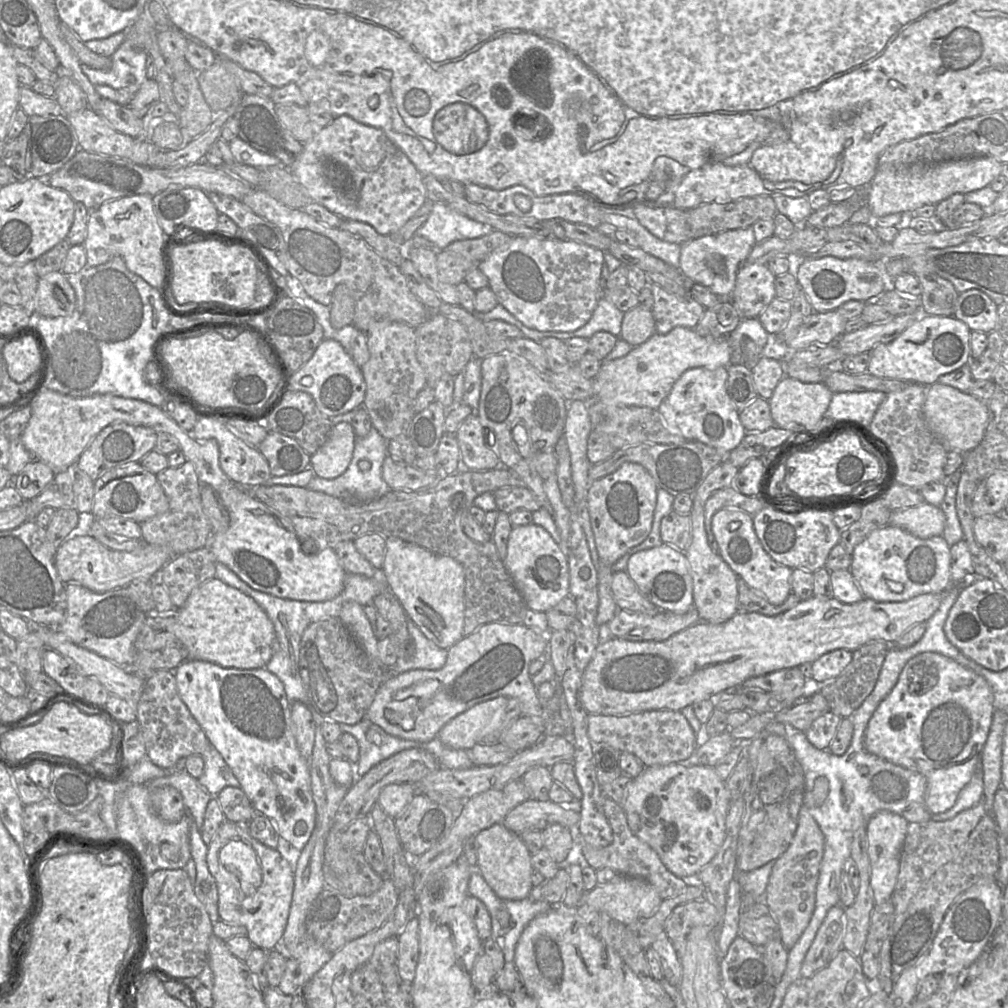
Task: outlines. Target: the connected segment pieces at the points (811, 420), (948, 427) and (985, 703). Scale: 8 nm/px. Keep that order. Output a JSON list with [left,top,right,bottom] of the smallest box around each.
[[768,377,833,431],[923,383,989,454],[864,652,994,815]]

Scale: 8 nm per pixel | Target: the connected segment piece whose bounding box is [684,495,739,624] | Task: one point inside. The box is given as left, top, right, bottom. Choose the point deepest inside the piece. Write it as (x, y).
(715, 585)

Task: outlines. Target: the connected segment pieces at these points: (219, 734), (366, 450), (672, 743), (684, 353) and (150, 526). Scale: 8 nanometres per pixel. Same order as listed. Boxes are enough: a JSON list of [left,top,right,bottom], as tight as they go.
[[173,660,317,851],[307,428,390,504],[587,710,698,768],[594,326,731,409],[140,461,211,555]]

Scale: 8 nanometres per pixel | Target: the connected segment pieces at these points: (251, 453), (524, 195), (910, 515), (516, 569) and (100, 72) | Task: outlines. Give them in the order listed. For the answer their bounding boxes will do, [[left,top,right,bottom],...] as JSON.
[[187,417,272,487],[465,184,603,228],[890,503,945,539],[503,523,569,613],[81,38,151,97]]

